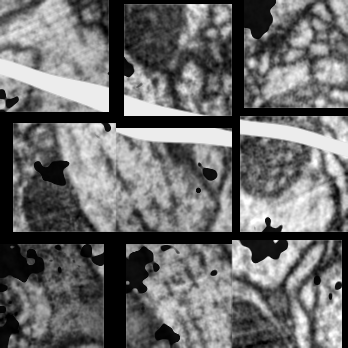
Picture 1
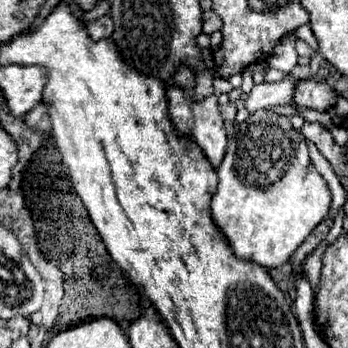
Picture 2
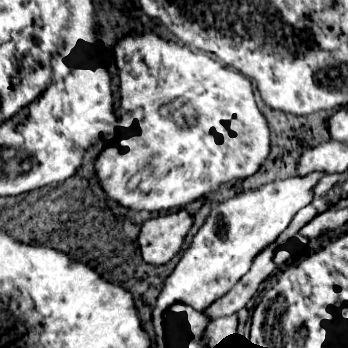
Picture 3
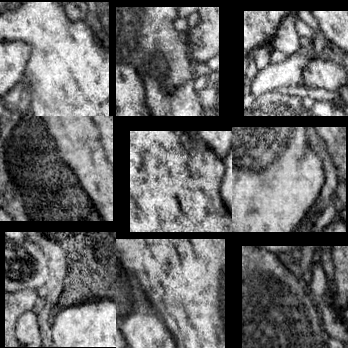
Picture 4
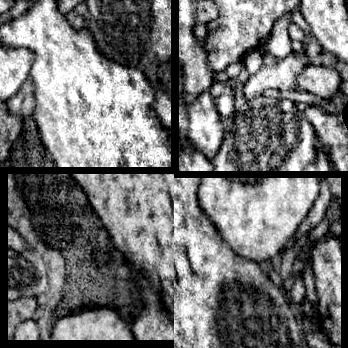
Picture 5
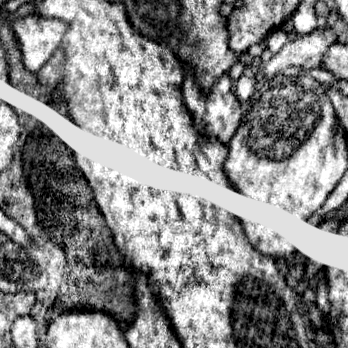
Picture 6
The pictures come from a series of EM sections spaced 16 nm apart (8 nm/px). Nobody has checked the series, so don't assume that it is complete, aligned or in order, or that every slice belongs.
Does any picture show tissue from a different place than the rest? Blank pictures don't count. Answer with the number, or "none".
3

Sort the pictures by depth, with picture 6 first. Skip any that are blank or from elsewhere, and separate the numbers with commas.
6, 5, 4, 2, 1

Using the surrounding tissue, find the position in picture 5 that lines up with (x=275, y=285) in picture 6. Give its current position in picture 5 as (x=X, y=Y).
(x=261, y=286)

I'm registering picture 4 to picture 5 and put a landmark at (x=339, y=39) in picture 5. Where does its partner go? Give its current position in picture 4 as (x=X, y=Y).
(x=347, y=34)

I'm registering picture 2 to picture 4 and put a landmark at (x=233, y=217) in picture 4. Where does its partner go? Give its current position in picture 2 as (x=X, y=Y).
(x=239, y=235)

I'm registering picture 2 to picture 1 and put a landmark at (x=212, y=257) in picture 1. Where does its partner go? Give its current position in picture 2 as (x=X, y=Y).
(x=202, y=236)

